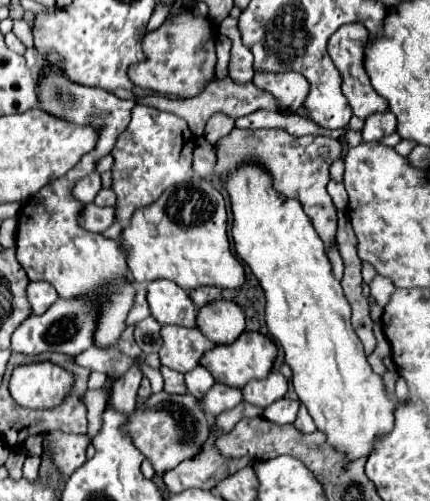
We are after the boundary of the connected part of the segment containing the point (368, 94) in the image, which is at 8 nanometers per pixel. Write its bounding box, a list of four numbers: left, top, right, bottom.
[327,23,389,119]

